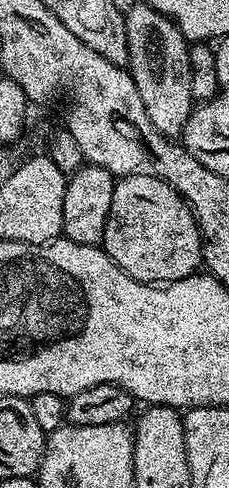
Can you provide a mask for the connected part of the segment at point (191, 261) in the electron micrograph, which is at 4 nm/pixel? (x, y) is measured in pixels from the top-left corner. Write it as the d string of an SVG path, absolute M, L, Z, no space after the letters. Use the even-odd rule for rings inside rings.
M124 175L115 182L112 209L108 213L101 246L117 267L142 283L175 283L195 274L202 263L202 235L198 232L192 209L182 200L180 193L172 189L172 185L147 175Z

